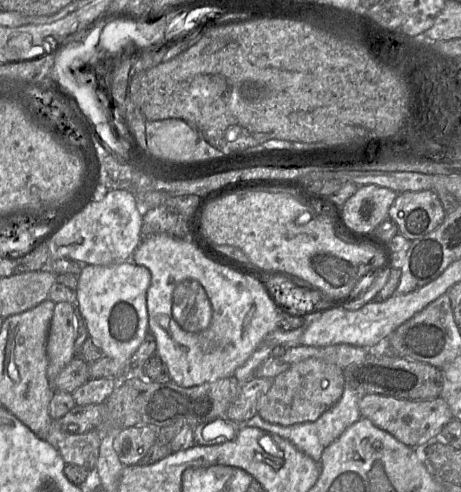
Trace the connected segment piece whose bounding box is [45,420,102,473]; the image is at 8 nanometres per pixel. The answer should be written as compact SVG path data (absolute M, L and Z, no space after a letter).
M52 420L45 441L59 452L66 464L77 465L91 473L94 472L102 441L95 430L84 434L70 434L63 431L57 421Z

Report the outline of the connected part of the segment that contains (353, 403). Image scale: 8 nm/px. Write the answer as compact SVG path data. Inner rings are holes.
M345 383L343 394L338 402L326 410L317 420L313 422L283 426L269 423L256 414L246 422L242 422L242 425L243 427L255 427L276 434L281 438L291 442L297 449L319 463L323 451L348 427L362 418L358 407L359 399L361 396L363 395L360 395L355 389Z

